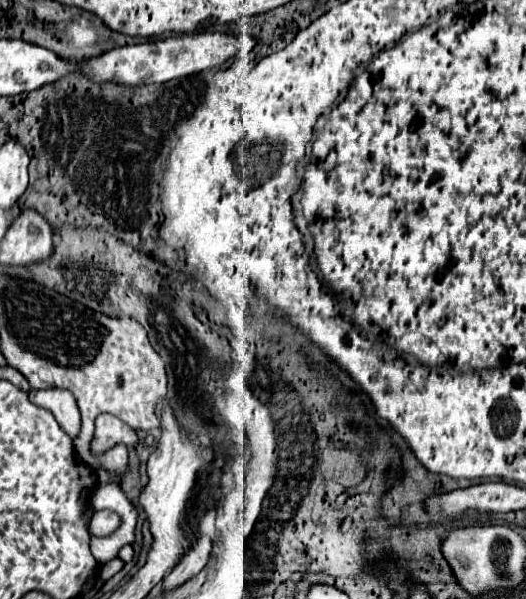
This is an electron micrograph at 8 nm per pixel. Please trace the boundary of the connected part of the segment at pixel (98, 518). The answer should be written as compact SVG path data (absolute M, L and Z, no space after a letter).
M97 511L91 518L91 535L107 537L117 531L121 518L113 511Z

